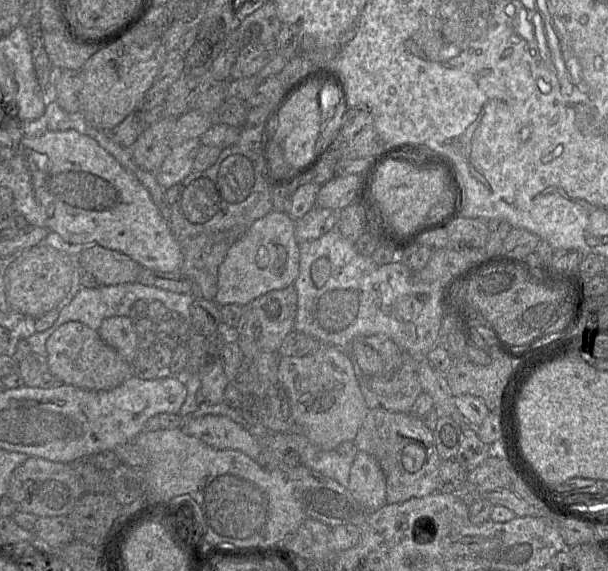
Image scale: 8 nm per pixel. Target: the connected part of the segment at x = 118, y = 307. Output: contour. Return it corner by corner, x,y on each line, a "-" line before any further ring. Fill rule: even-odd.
126,282
116,285
98,285
97,287
81,287
77,294
69,302
65,302
60,307
60,313
55,323
44,331
26,331
26,339
31,350
41,357
47,356
46,341
48,337
63,323
68,321
80,321
94,330
98,330
102,321
111,316
129,316
129,310
133,303
137,300
144,299
146,301
159,300
168,311
176,311
180,313
192,327
191,305
195,299
193,294
182,294
173,291
160,289
153,286
147,286
135,282

